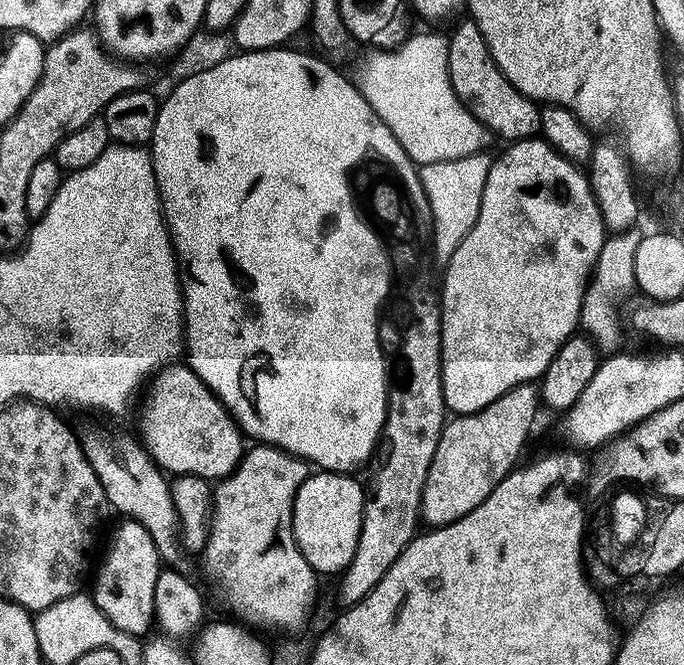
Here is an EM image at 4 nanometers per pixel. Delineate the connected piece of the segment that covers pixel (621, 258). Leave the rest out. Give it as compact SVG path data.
M613 235L605 239L594 265L592 281L585 289L580 307L581 327L593 343L606 354L613 353L619 346L620 318L630 298L636 294L636 275L634 274L634 254L637 241L630 236Z

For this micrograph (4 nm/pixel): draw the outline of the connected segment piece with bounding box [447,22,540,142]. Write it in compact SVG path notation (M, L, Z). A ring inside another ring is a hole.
M475 22L460 24L456 28L453 36L447 37L449 58L449 79L456 91L461 103L472 112L477 122L484 125L491 132L493 137L501 136L504 142L515 142L535 137L540 130L540 108L537 101L531 100L529 96L523 96L515 86L502 74L502 70L492 61L492 56L488 53L488 43L478 30Z

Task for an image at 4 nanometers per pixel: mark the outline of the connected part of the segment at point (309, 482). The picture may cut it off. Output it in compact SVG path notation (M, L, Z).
M320 470L315 474L317 476L309 475L296 490L296 497L292 503L292 533L297 546L300 547L300 553L304 555L306 562L313 570L320 574L336 571L339 573L348 567L348 563L352 561L356 553L364 517L366 492L365 489L360 489L358 481L351 480L351 475L327 470Z

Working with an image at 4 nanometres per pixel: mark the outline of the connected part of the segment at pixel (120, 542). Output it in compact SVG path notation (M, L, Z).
M132 519L121 522L98 566L92 599L107 623L117 633L127 634L130 631L130 614L151 614L155 617L154 586L162 570L162 561L144 526Z

